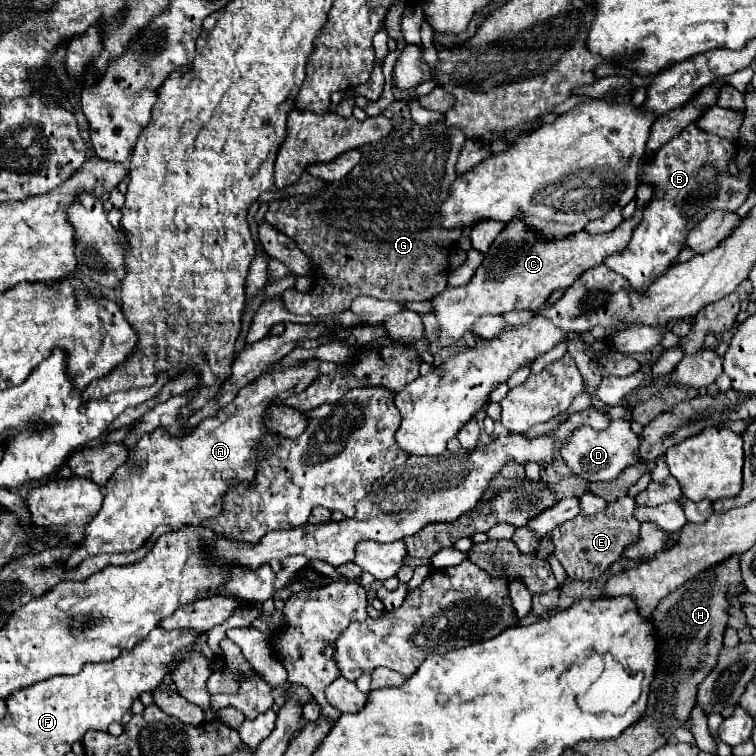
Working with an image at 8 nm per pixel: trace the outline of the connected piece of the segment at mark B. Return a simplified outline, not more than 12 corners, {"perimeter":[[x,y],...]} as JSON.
{"perimeter":[[691,123],[645,159],[653,199],[603,263],[649,287],[713,209],[739,209],[751,167]]}

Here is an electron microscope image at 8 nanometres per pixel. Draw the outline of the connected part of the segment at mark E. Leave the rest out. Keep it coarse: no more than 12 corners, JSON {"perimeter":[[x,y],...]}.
{"perimeter":[[635,501],[555,527],[571,579],[597,579],[637,539]]}

